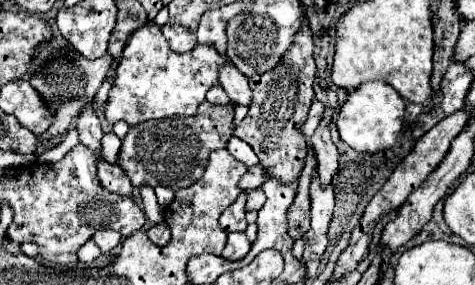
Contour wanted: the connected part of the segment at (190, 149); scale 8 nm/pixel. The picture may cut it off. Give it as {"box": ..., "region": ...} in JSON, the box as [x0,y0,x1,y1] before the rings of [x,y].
{"box":[118,102,234,192],"region":[[[202,102],[194,116],[172,116],[164,120],[146,120],[132,126],[122,140],[118,154],[118,166],[128,174],[134,188],[166,186],[174,192],[194,184],[208,162],[208,156],[216,148],[226,148],[232,136],[232,118],[234,108],[214,106]]]}

